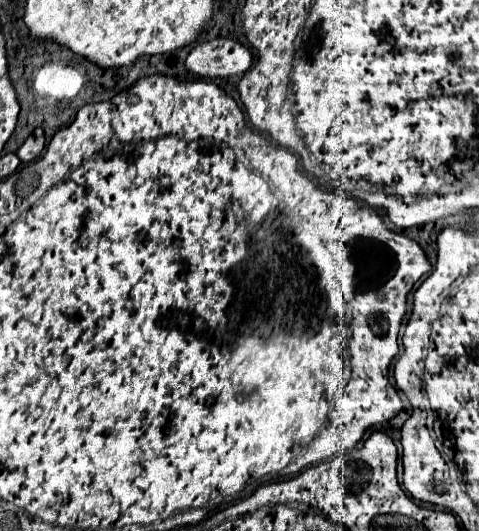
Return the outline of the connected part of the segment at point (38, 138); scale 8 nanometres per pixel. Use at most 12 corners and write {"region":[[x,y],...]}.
{"region":[[36,130],[18,148],[22,162],[36,160],[46,142],[44,130]]}

